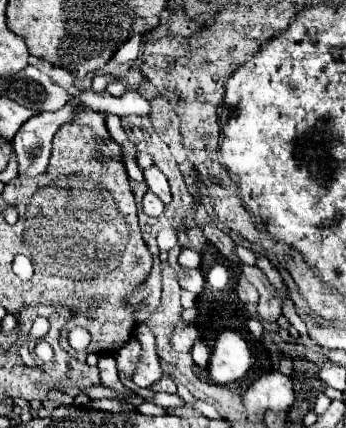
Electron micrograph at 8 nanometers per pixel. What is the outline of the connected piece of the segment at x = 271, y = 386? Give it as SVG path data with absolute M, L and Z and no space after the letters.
M272 372L270 376L260 376L250 384L246 394L242 396L242 404L246 412L288 412L294 404L294 390L288 376L280 372Z

